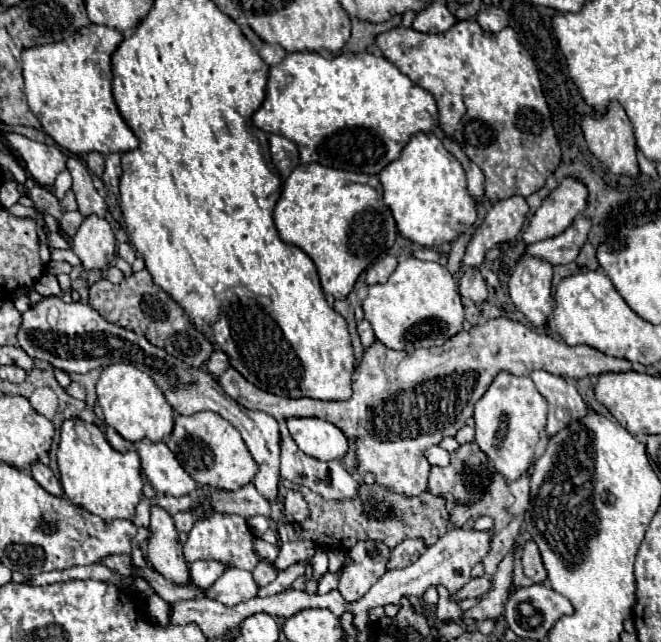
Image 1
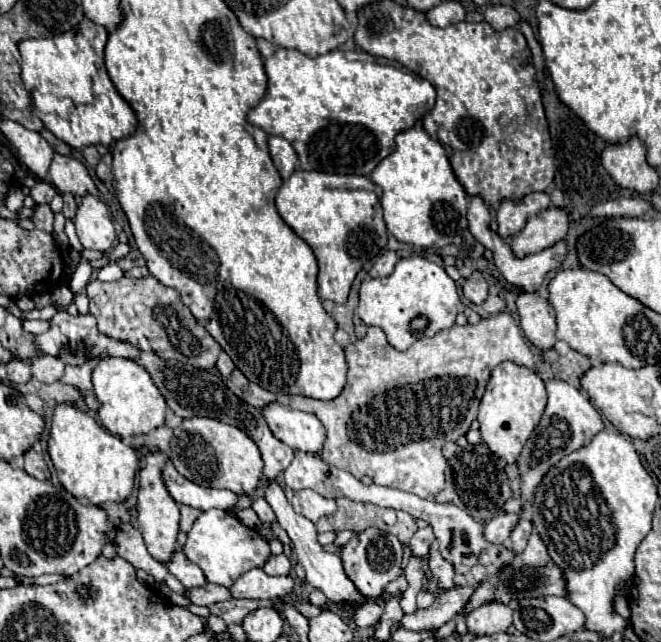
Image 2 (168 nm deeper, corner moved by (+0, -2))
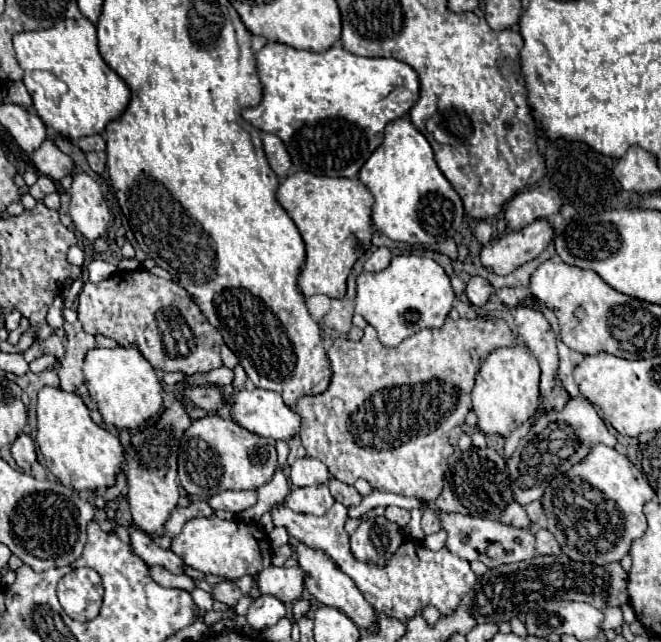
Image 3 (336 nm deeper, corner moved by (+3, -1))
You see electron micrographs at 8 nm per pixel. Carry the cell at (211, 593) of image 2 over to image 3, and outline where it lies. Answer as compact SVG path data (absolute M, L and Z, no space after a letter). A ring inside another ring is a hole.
M221 581L213 587L213 597L233 609L237 605L237 601L243 597L243 593L233 581Z

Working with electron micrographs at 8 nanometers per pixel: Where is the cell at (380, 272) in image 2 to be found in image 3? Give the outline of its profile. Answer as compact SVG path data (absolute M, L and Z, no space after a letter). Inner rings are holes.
M379 247L373 251L373 255L365 261L365 271L371 271L371 273L377 273L377 271L383 271L391 261L391 251L387 247Z

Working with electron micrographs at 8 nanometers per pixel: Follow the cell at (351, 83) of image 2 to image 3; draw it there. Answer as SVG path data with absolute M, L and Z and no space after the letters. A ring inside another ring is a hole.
M267 43L255 57L257 73L263 83L263 101L257 107L243 109L241 117L253 127L277 135L285 143L297 171L327 177L355 177L371 153L383 143L385 125L403 117L419 99L417 73L397 59L359 57L343 47L313 53L283 43Z

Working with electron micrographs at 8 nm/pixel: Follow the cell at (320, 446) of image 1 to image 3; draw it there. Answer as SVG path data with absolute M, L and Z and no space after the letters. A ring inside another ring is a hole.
M241 389L237 391L235 395L229 397L231 405L229 405L229 413L231 413L231 419L235 423L239 423L241 427L249 429L251 433L255 435L261 435L261 437L269 437L269 439L289 439L293 435L299 433L299 427L301 427L301 417L291 411L279 393L275 391L267 391L267 389Z

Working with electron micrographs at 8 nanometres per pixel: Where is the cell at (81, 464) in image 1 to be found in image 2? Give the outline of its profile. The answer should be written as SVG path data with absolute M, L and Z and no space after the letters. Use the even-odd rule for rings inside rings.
M60 404L54 410L48 454L62 486L78 500L86 498L94 506L102 506L106 502L122 504L134 490L134 476L138 470L136 450L72 404Z

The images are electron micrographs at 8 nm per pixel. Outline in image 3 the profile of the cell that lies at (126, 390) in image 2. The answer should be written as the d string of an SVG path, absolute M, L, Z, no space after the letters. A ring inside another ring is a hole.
M95 347L85 355L83 373L89 395L97 403L97 409L107 425L119 429L137 429L143 421L147 421L161 409L163 387L159 373L135 347Z

